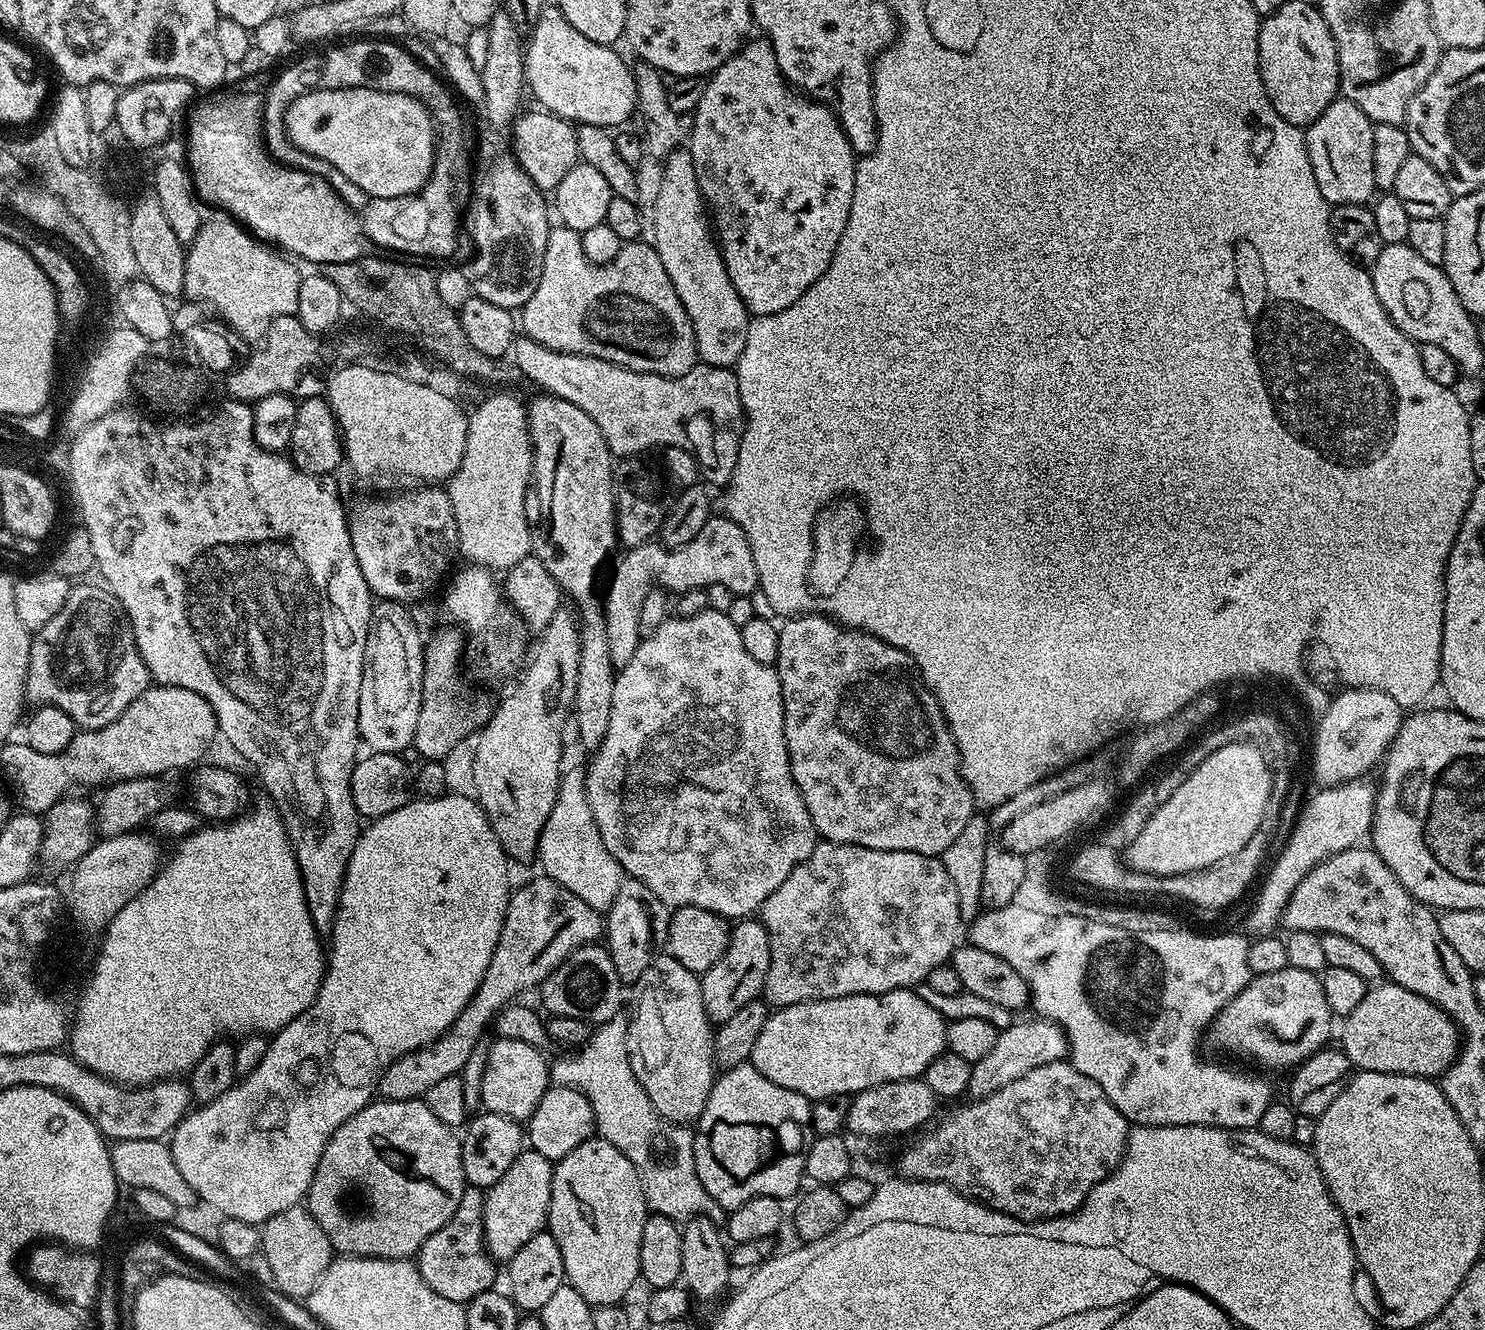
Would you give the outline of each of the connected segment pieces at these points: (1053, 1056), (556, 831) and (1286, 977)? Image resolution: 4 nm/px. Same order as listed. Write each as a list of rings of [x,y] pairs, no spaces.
[[[1043,1018],[1031,1019],[1017,1019],[1010,1027],[997,1031],[994,1047],[972,1065],[970,1086],[967,1090],[969,1097],[979,1098],[994,1094],[1002,1090],[1002,1086],[1014,1082],[1014,1078],[1022,1078],[1030,1074],[1030,1070],[1038,1070],[1038,1066],[1046,1066],[1068,1056],[1068,1035],[1057,1024]]]
[[[580,765],[563,771],[559,784],[559,796],[550,812],[546,826],[540,835],[537,844],[538,861],[540,860],[543,873],[552,880],[565,886],[572,894],[577,894],[592,909],[599,913],[605,913],[617,897],[621,889],[621,882],[626,879],[626,873],[622,870],[621,863],[606,848],[602,841],[601,831],[598,830],[593,810],[590,809],[587,790],[587,771]]]
[[[1297,968],[1277,970],[1274,974],[1253,976],[1248,985],[1216,1015],[1216,1044],[1220,1048],[1237,1048],[1264,1068],[1292,1070],[1329,1043],[1328,1031],[1332,1028],[1333,1020],[1330,1006],[1326,1006],[1326,994],[1322,994],[1320,989],[1317,973]]]

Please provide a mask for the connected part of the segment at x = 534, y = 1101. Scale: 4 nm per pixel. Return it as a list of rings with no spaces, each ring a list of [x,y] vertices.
[[[517,1040],[491,1041],[486,1062],[486,1074],[482,1074],[481,1105],[494,1114],[502,1114],[511,1120],[527,1121],[534,1114],[542,1094],[550,1087],[550,1060],[541,1049]]]

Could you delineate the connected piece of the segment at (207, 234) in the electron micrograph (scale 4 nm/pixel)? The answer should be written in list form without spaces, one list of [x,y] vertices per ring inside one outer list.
[[[227,214],[216,215],[218,216],[213,220],[212,217],[205,219],[204,225],[200,228],[200,235],[187,245],[184,258],[183,295],[189,301],[203,302],[209,309],[216,308],[217,314],[221,316],[217,317],[247,342],[263,341],[274,318],[296,315],[301,269],[296,269],[287,255],[273,250],[267,243],[261,242],[251,232],[241,227],[233,217]]]

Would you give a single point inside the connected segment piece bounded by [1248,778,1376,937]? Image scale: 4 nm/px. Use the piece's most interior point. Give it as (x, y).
(1335, 818)

